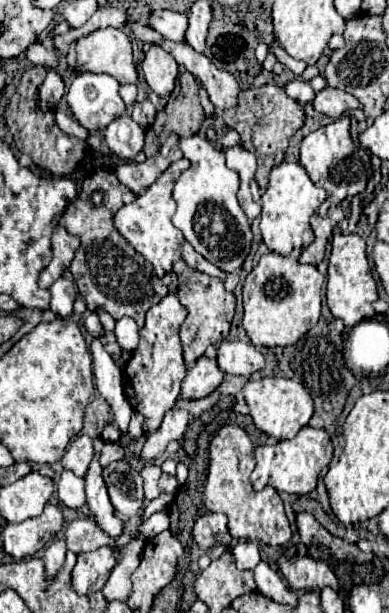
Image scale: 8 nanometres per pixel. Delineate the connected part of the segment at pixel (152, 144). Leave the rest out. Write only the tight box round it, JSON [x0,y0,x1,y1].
[145,73,205,157]

